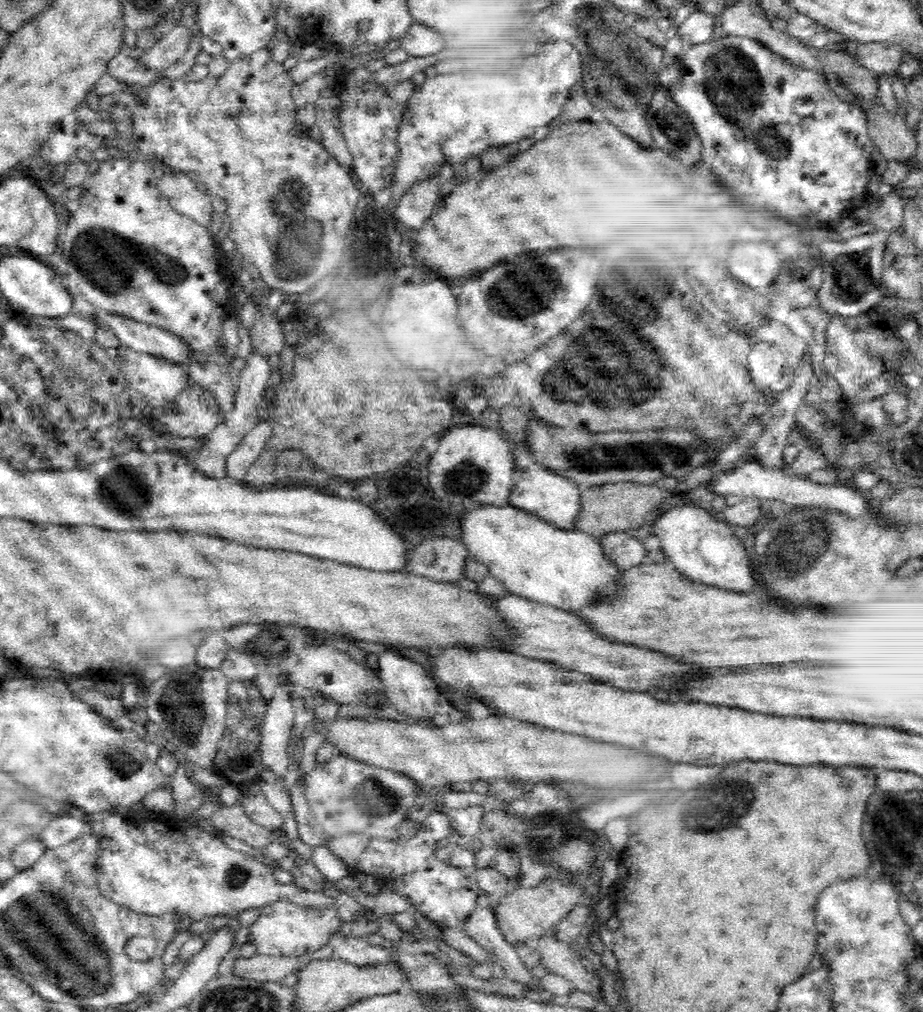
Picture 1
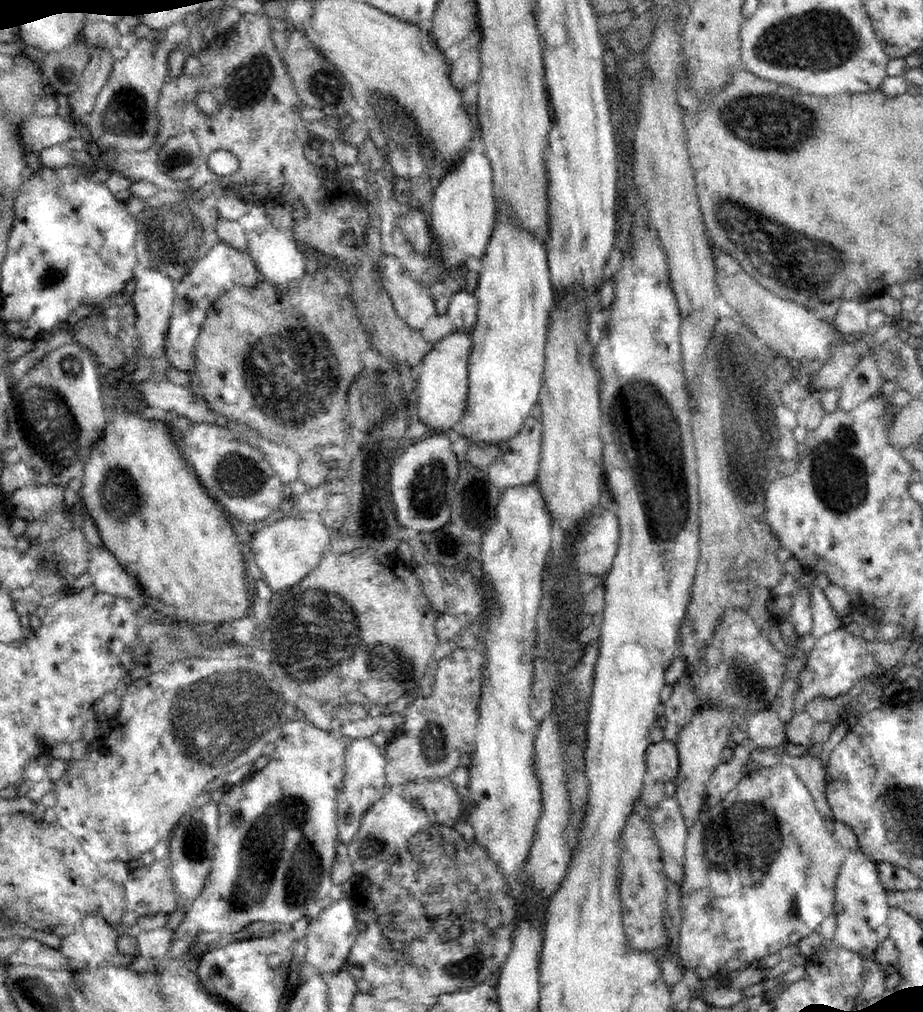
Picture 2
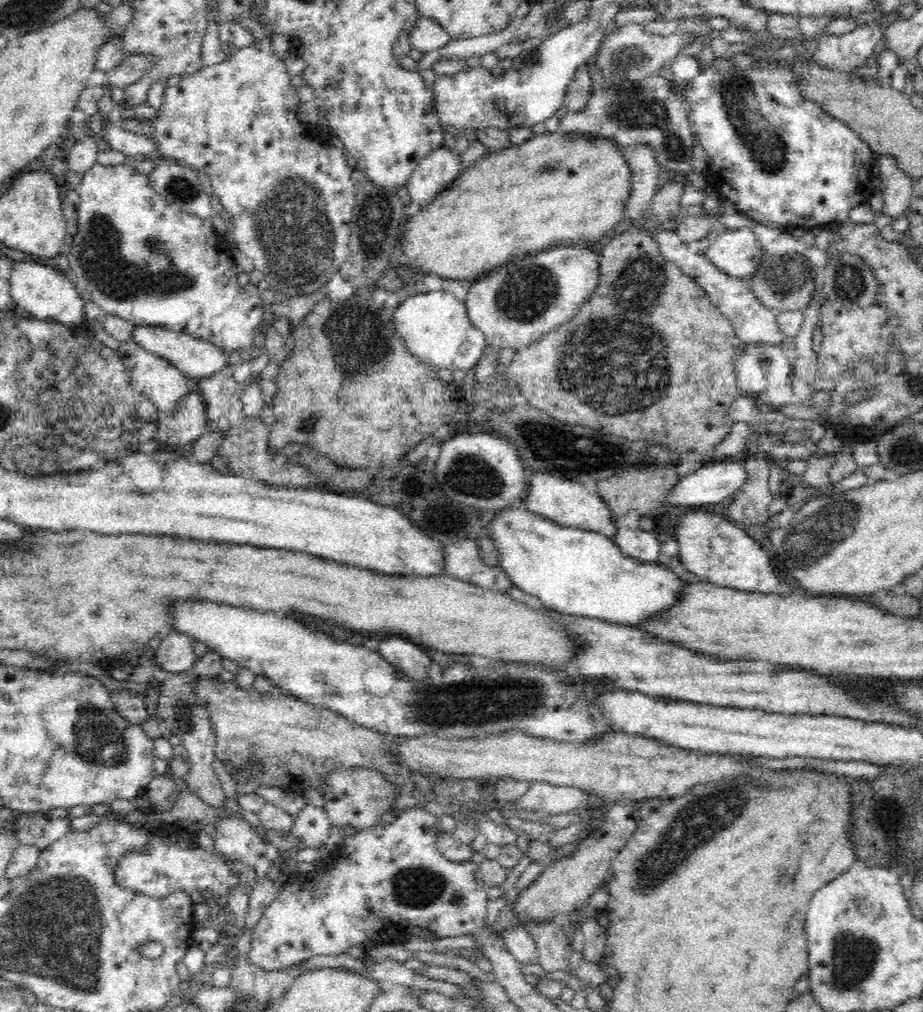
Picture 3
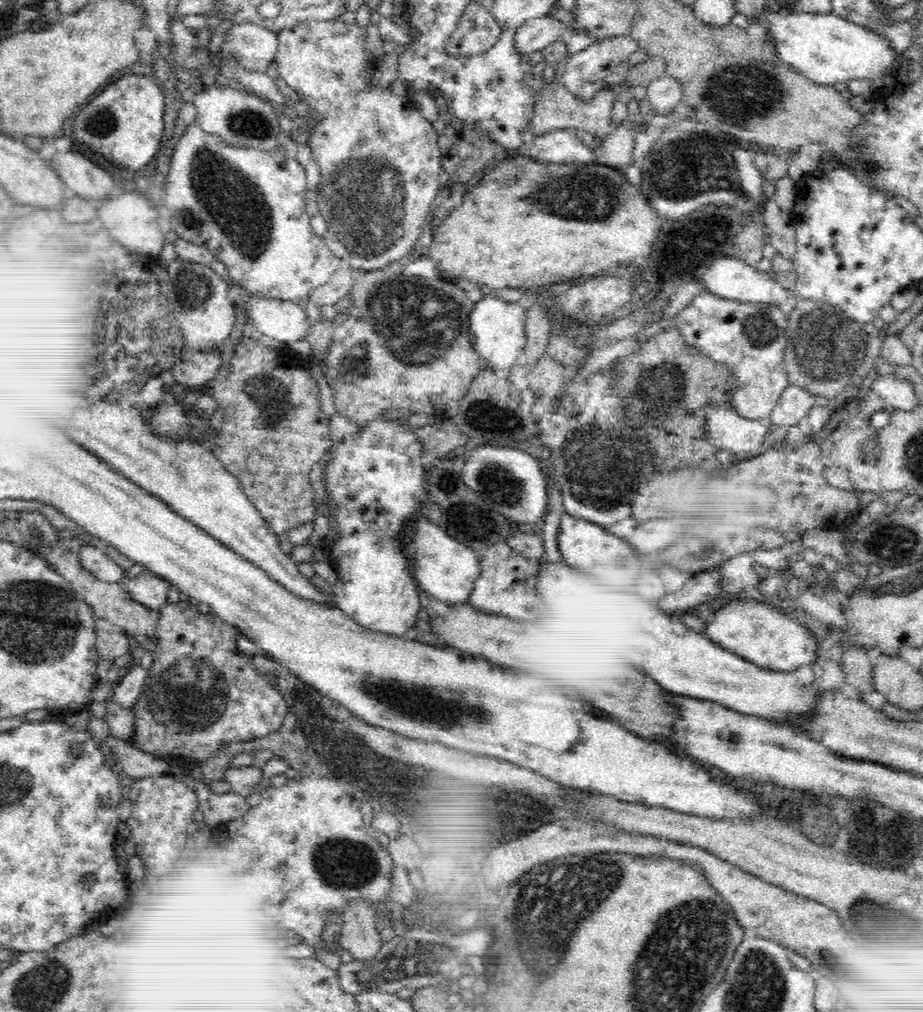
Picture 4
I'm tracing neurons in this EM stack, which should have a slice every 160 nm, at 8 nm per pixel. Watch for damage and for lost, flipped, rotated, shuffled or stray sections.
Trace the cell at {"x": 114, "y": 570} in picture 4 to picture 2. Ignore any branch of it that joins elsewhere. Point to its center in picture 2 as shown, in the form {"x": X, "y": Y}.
{"x": 666, "y": 820}

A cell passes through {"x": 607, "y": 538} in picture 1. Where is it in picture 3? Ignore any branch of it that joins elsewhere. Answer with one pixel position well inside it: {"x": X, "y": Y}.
{"x": 646, "y": 546}

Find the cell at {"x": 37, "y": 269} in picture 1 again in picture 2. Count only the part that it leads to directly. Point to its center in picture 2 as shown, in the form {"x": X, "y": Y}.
{"x": 330, "y": 936}

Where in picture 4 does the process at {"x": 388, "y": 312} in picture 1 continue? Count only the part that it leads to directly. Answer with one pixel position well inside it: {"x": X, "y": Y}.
{"x": 498, "y": 331}

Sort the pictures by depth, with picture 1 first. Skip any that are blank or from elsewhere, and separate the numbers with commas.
1, 3, 2, 4

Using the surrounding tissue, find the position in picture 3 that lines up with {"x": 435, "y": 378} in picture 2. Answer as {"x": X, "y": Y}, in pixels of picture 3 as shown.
{"x": 592, "y": 503}

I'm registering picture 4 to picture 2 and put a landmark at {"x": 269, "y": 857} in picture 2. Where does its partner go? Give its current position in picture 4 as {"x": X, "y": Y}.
{"x": 215, "y": 190}

